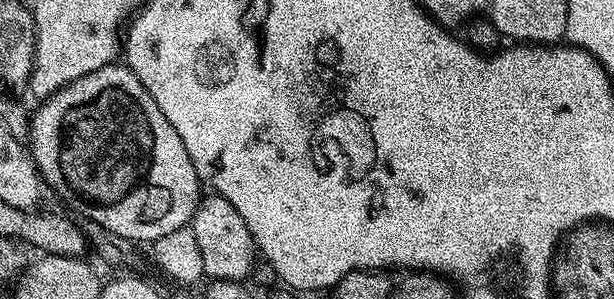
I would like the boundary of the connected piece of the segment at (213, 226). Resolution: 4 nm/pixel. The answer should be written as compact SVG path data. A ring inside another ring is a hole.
M209 192L197 203L191 223L195 232L195 241L199 244L199 253L203 256L205 278L209 280L231 280L239 282L248 279L253 270L255 247L253 237L243 224L243 216L235 212L235 207L223 196Z

